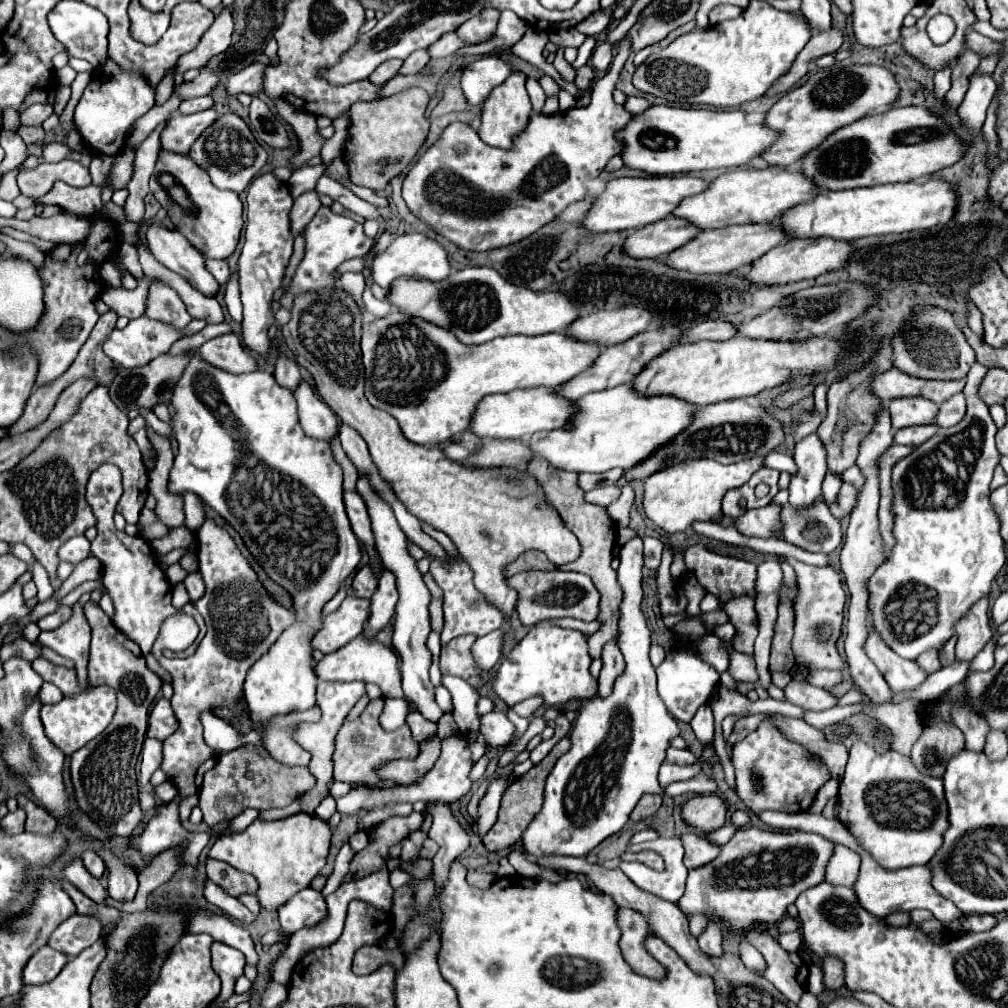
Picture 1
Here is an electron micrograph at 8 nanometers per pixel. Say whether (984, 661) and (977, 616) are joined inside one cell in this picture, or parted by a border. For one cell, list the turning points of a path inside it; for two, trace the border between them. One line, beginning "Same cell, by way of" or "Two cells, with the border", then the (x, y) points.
Two cells, with the border (969, 663), (973, 661), (977, 654), (979, 654), (979, 652), (981, 652), (981, 650), (985, 648), (986, 644), (993, 637)

